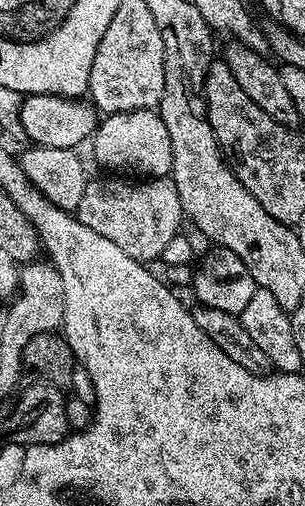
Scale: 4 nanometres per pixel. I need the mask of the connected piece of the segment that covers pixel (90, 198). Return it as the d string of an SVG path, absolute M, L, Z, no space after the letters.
M169 176L137 181L91 178L74 215L82 225L113 241L130 258L150 263L150 260L163 256L168 243L179 234L184 216L175 183Z

